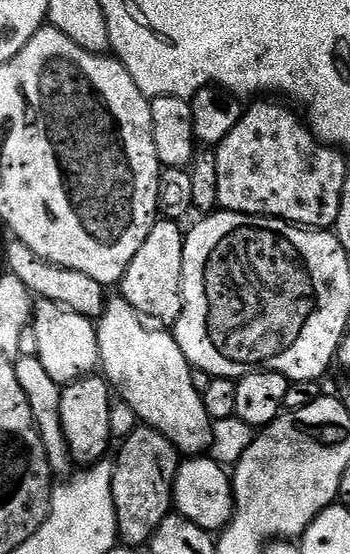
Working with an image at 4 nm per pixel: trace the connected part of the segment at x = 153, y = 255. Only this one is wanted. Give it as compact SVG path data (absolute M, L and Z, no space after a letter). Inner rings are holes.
M174 219L155 221L152 231L148 231L148 239L144 239L144 247L136 251L136 259L132 259L120 282L120 296L138 314L166 327L173 326L182 313L182 264L186 238L184 229L178 225L181 224Z

